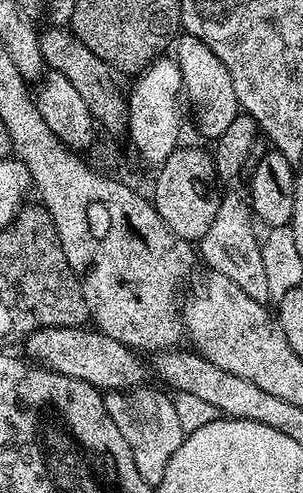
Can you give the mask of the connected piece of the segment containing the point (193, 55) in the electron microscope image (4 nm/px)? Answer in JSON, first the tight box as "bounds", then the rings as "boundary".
{"bounds":[174,33,240,140],"boundary":[[[181,33],[175,43],[174,59],[181,71],[184,98],[188,100],[194,118],[194,124],[199,134],[208,140],[218,139],[228,127],[232,126],[235,118],[240,115],[236,90],[233,89],[232,76],[224,62],[217,58],[204,42],[198,38]]]}

